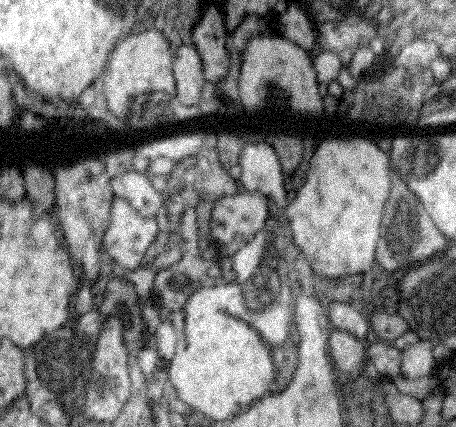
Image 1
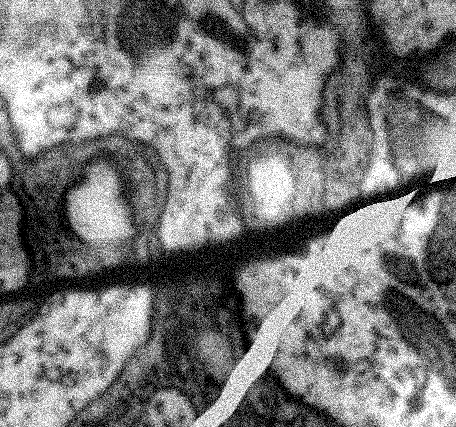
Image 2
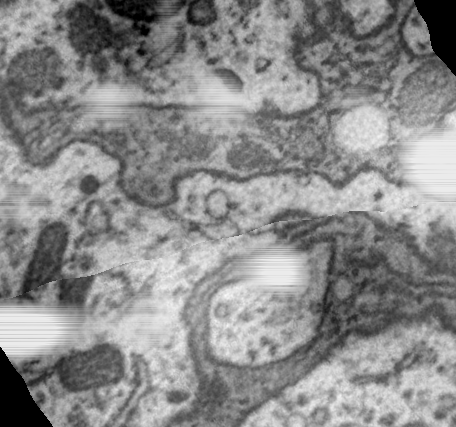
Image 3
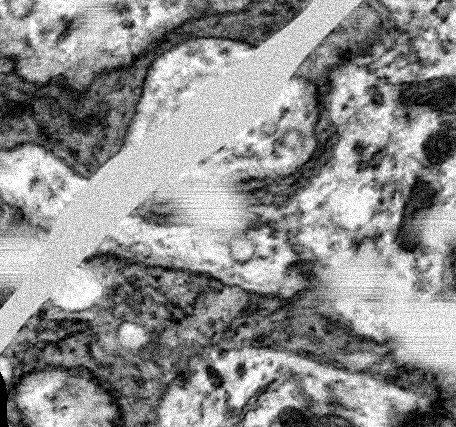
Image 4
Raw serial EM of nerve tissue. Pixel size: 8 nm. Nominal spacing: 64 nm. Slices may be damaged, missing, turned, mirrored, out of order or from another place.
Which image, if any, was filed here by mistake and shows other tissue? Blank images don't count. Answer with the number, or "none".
1

